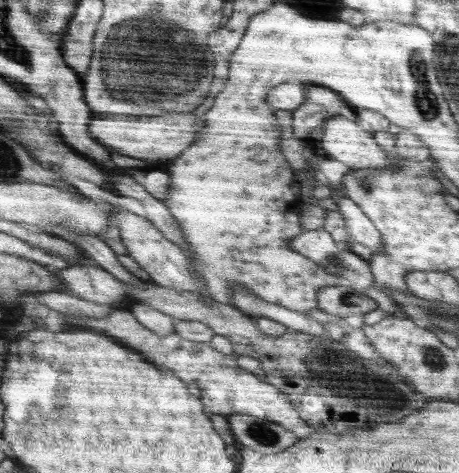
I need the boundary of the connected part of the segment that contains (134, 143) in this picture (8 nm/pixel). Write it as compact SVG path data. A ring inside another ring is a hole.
M90 115L88 134L110 153L144 159L151 164L172 161L182 155L192 143L200 129L205 127L203 117L194 115L162 115L156 118L118 117L118 115Z

